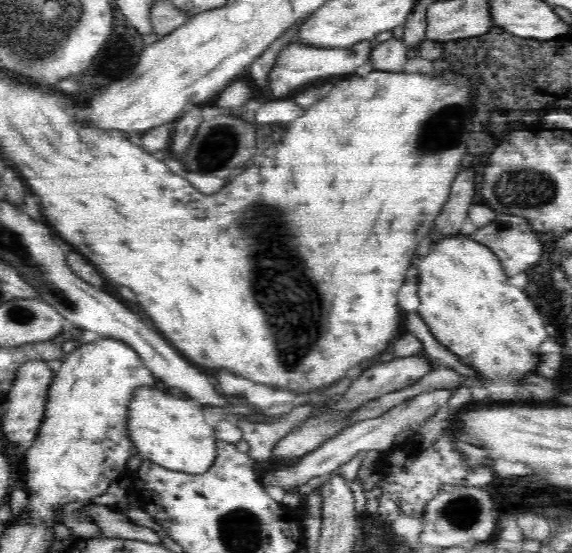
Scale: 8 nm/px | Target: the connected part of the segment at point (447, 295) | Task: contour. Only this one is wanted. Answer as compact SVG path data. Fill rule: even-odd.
M462 234L455 237L443 237L439 243L435 241L425 257L417 257L413 263L419 269L419 287L417 295L420 299L417 313L436 338L436 342L445 345L451 353L461 357L463 363L475 367L485 379L491 383L487 389L491 391L493 401L511 401L517 399L515 391L519 385L519 377L523 373L531 373L537 365L537 347L546 343L550 335L535 305L531 305L524 290L509 283L499 258L481 243L467 239Z

